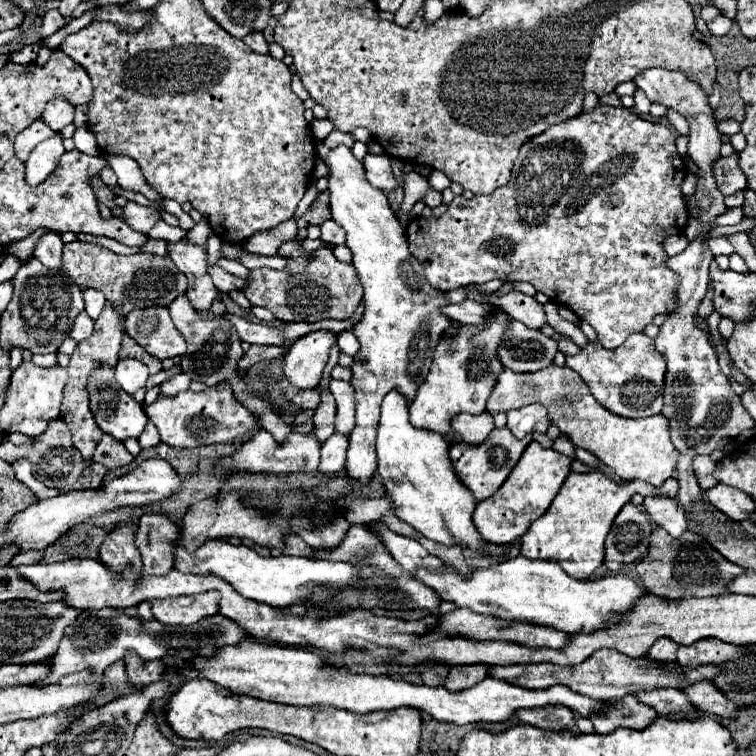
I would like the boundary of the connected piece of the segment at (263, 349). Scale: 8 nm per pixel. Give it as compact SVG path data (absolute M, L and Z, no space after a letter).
M251 346L245 356L239 360L239 372L247 372L253 364L261 362L261 360L273 360L283 356L285 350L283 348L273 348L273 346Z

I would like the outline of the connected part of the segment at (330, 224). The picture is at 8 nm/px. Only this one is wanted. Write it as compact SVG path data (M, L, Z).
M327 220L325 224L321 224L321 232L323 232L321 234L321 240L329 242L333 246L345 242L345 230L337 222L333 222L333 220Z

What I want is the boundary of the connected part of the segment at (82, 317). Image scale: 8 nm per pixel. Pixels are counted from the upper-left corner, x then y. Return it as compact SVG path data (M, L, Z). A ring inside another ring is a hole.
M81 312L81 314L75 318L69 336L71 336L75 342L87 340L87 338L93 334L93 326L95 326L95 322L87 316L87 312Z

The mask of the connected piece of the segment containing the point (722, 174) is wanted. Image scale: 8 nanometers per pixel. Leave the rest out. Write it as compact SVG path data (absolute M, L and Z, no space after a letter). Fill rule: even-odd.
M739 154L719 158L717 166L713 166L713 168L715 168L715 180L725 196L743 190L747 185L746 176L739 167ZM729 188L733 188L733 190L729 190Z

